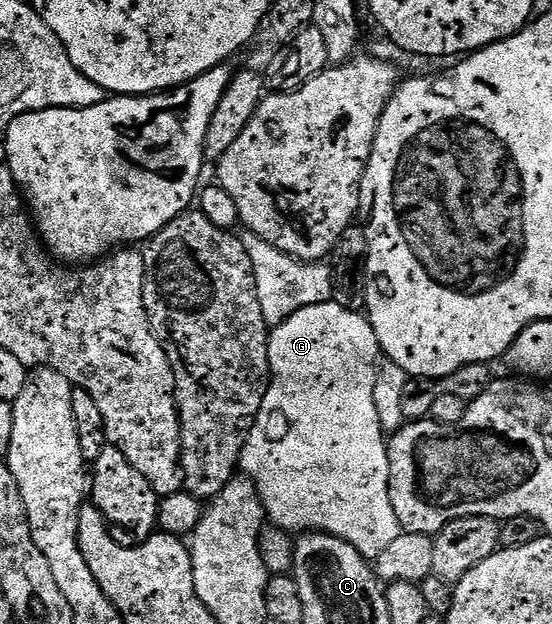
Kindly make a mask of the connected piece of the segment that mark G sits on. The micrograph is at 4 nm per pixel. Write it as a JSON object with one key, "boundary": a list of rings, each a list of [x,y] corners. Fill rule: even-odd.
{"boundary":[[[327,302],[317,304],[316,306],[306,306],[292,314],[292,318],[288,318],[283,324],[273,325],[270,333],[270,345],[268,346],[268,362],[270,363],[270,386],[266,389],[266,397],[262,403],[262,409],[258,412],[258,419],[255,420],[250,428],[250,435],[246,438],[246,444],[242,448],[242,458],[240,468],[252,481],[257,493],[262,498],[262,507],[266,509],[266,515],[271,525],[285,528],[291,534],[305,534],[311,530],[315,532],[327,532],[333,536],[339,536],[341,540],[346,540],[352,546],[356,546],[356,550],[360,550],[360,554],[367,558],[376,558],[384,550],[388,550],[388,546],[392,546],[392,542],[396,542],[396,538],[403,533],[400,522],[396,518],[396,510],[392,510],[392,502],[390,501],[390,471],[388,470],[388,450],[386,449],[388,440],[380,426],[380,414],[376,414],[376,386],[379,382],[380,371],[378,372],[378,356],[380,360],[380,349],[378,347],[378,339],[376,338],[376,330],[370,325],[369,319],[361,311],[355,310],[353,307],[345,308],[342,304],[334,304],[335,302]]]}

